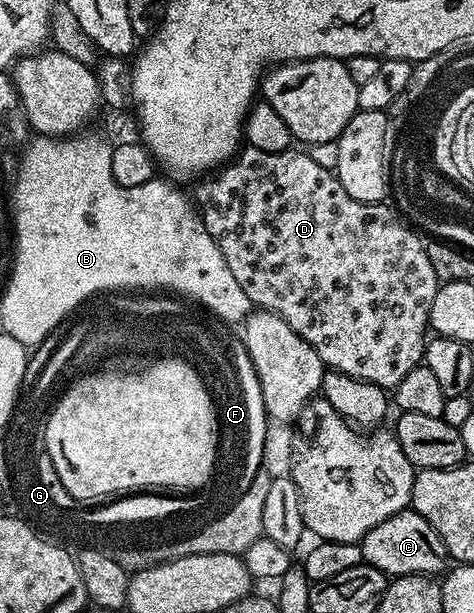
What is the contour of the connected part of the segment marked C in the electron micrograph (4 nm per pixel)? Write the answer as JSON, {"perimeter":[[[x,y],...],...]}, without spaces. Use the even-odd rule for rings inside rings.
{"perimeter":[[[413,510],[397,512],[392,518],[384,518],[380,526],[372,526],[368,534],[360,541],[362,559],[367,564],[376,566],[388,578],[395,576],[433,576],[441,577],[448,568],[448,557],[440,534],[424,522],[424,518]]]}

